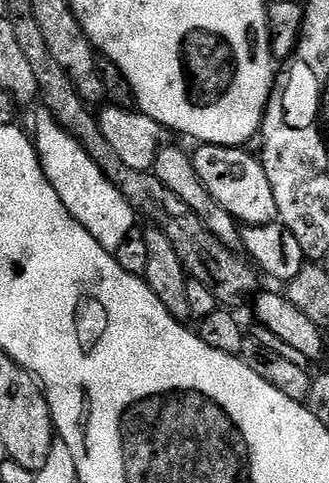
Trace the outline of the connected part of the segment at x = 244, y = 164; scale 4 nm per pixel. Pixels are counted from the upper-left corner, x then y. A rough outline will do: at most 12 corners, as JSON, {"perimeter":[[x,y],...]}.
{"perimeter":[[200,143],[201,186],[240,225],[278,221],[263,161]]}

